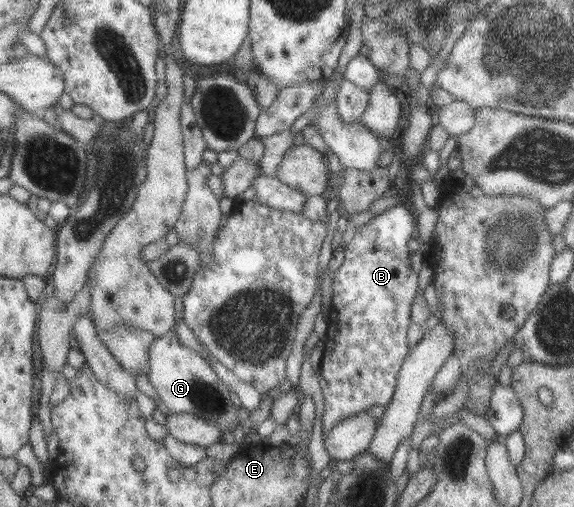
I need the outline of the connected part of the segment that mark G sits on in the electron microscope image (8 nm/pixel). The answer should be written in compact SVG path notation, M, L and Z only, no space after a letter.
M169 330L164 336L155 338L149 347L149 371L147 377L156 390L168 413L196 414L223 431L231 431L240 426L239 408L231 403L231 393L211 370L211 366L195 352L179 342L176 330Z

